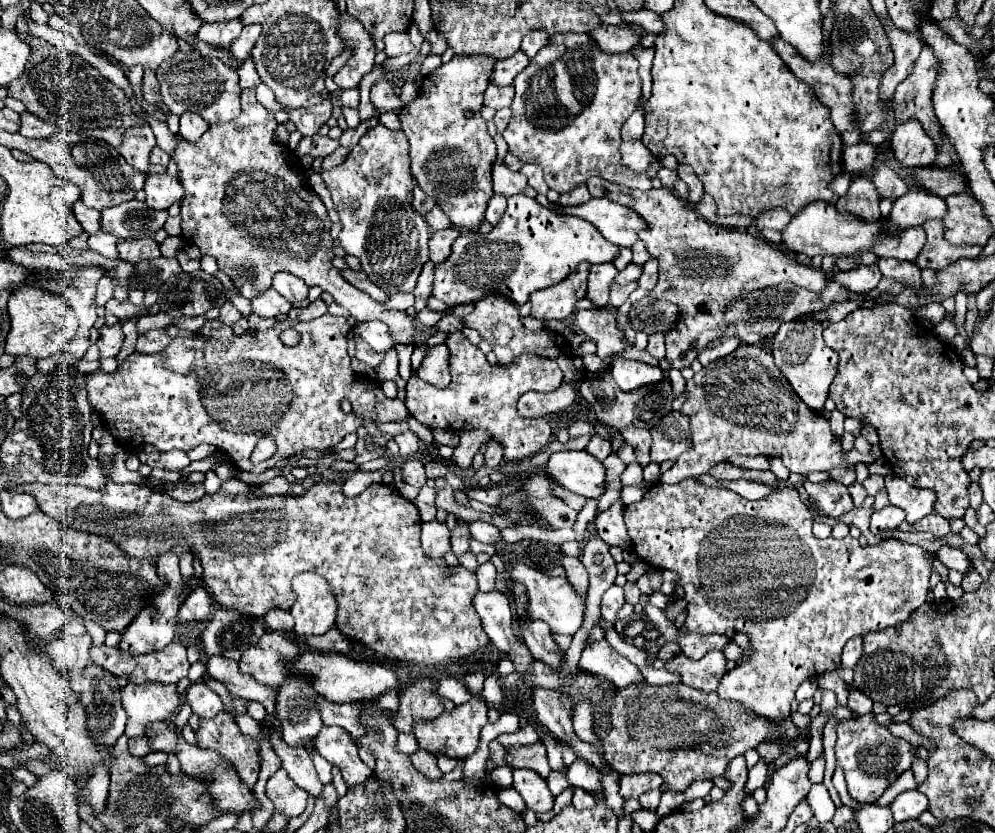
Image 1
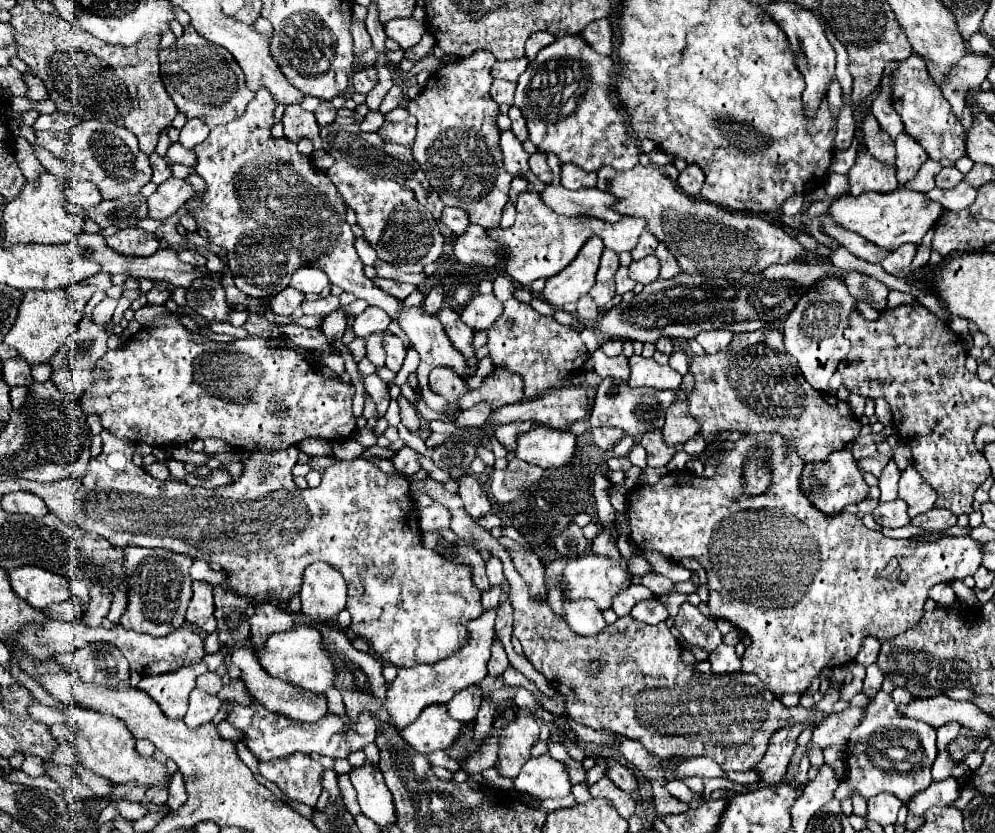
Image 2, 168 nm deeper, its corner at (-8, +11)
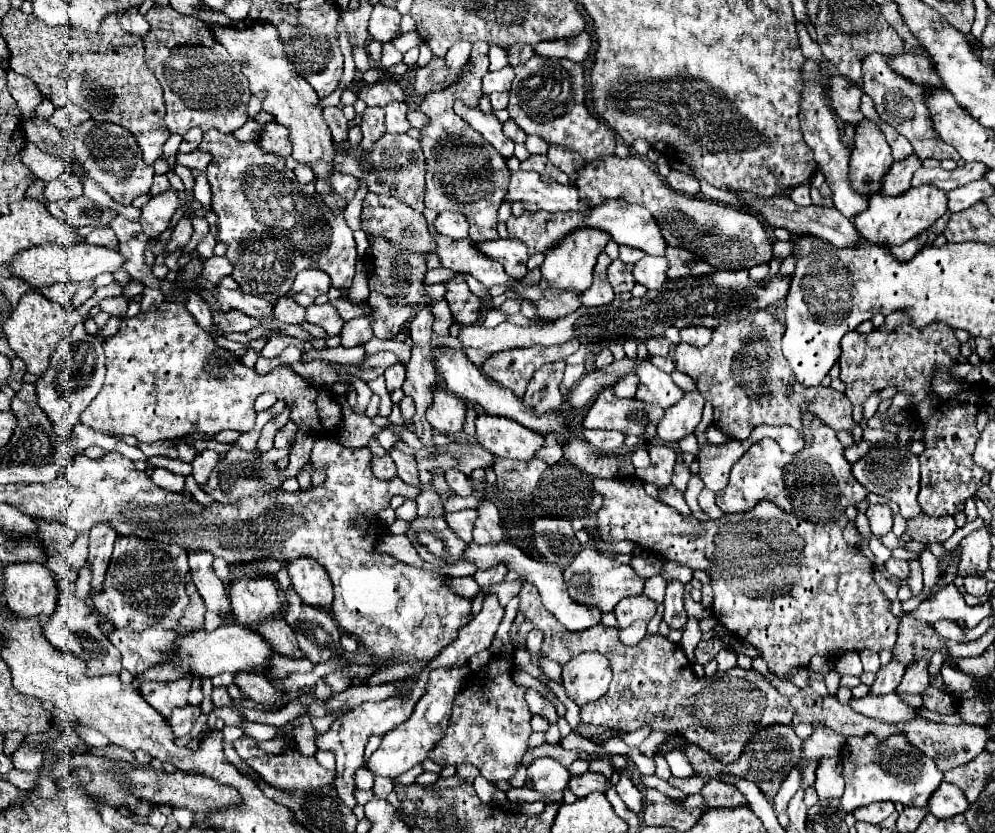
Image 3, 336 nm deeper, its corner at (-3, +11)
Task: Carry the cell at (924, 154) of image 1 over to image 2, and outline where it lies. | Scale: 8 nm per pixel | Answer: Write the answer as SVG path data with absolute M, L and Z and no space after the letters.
M900 133L900 137L896 137L896 175L898 175L898 183L904 185L906 181L910 181L920 165L928 159L928 155L924 153L924 149L918 145L918 141L914 137L908 137L908 133Z

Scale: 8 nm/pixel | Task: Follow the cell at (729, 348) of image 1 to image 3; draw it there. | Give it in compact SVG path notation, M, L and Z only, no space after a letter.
M685 327L679 331L679 335L683 343L689 343L693 347L703 347L707 341L711 341L711 329L707 327Z

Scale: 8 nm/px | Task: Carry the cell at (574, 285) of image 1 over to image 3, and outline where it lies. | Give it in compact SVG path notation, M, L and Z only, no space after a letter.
M577 229L577 233L567 235L563 241L559 241L559 245L555 245L555 249L549 249L545 253L541 275L551 287L585 291L593 281L593 267L597 263L597 257L605 249L609 239L611 237L607 237L607 233L603 233L601 229Z

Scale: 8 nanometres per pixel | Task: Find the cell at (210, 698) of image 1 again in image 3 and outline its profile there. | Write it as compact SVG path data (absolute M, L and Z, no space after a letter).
M187 705L183 709L175 709L175 713L171 713L171 717L165 719L165 721L167 721L167 725L171 725L175 737L185 737L191 731L191 727L195 725L199 715L201 715L199 707L189 707Z

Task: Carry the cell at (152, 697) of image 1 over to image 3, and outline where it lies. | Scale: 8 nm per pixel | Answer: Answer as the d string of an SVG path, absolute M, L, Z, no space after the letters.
M183 677L175 683L163 685L163 683L143 683L141 695L143 699L153 705L157 713L163 717L169 717L173 709L187 705L187 693L191 687L191 677Z

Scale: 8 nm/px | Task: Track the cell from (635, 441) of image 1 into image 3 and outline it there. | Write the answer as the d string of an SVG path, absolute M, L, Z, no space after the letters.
M653 445L653 447L649 447L649 455L651 455L651 467L639 469L635 475L643 483L653 483L657 489L669 487L673 467L675 467L675 461L677 461L675 451L667 445Z

